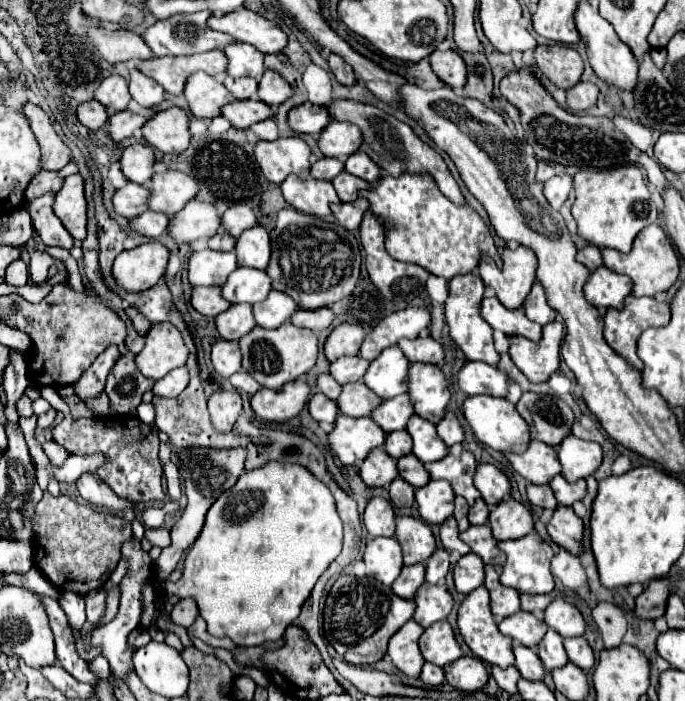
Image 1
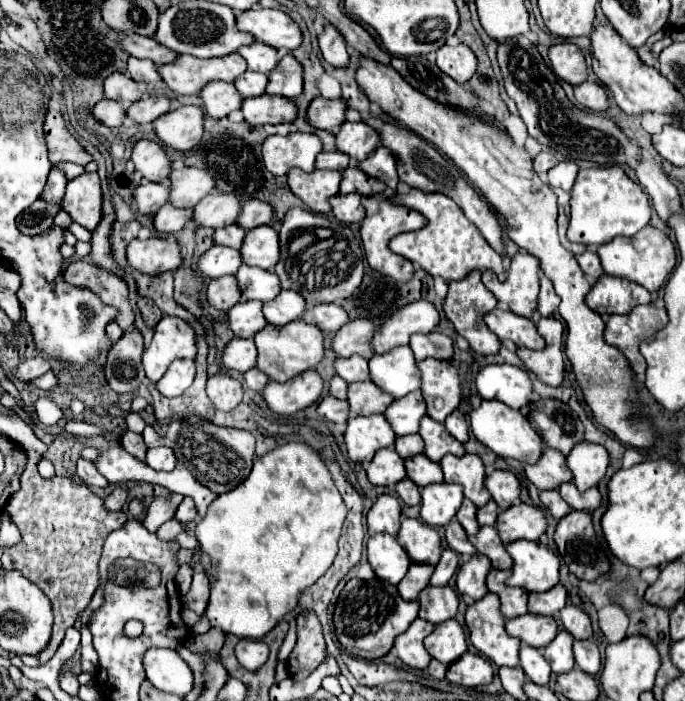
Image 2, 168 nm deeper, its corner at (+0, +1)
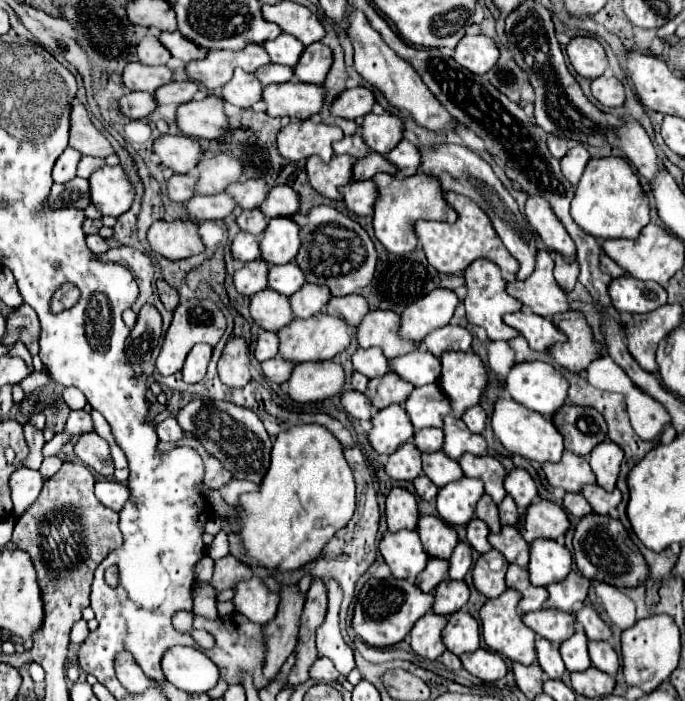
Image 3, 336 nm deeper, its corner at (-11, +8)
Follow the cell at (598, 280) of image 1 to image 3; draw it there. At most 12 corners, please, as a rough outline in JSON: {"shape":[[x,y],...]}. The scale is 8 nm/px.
{"shape":[[631,275],[613,279],[617,311],[649,313],[667,303],[655,281]]}

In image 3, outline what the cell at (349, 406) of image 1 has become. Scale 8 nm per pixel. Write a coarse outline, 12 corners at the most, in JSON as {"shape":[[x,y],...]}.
{"shape":[[389,371],[371,379],[365,395],[375,409],[403,403],[411,383]]}

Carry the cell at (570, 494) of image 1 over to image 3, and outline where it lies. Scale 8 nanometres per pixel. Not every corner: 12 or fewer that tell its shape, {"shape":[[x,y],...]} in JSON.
{"shape":[[583,487],[593,511],[607,515],[621,503],[619,489]]}

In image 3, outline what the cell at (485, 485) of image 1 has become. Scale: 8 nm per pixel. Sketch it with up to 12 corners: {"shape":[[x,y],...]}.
{"shape":[[513,469],[505,491],[525,511],[537,497],[537,487],[525,469]]}

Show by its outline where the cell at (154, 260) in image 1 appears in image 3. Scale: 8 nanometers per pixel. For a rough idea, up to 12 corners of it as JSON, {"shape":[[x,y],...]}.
{"shape":[[155,221],[153,253],[171,261],[205,249],[193,221]]}

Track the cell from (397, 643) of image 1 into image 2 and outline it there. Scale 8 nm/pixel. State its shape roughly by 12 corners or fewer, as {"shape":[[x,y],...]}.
{"shape":[[416,618],[394,642],[408,668],[424,670],[432,656],[424,638],[432,622]]}

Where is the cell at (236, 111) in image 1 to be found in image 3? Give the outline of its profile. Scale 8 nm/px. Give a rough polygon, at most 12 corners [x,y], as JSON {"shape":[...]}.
{"shape":[[299,81],[267,85],[269,117],[319,113],[323,87]]}

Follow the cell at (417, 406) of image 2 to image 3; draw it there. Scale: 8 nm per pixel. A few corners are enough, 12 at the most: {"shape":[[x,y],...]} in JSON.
{"shape":[[439,385],[413,389],[405,411],[415,429],[441,427],[451,405]]}

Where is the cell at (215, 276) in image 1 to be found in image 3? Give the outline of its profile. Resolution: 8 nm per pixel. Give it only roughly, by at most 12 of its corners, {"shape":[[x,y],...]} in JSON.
{"shape":[[239,233],[231,243],[235,261],[255,261],[259,239]]}

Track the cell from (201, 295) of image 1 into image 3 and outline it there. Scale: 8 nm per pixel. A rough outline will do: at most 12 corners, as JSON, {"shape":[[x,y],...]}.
{"shape":[[265,261],[243,263],[233,275],[241,295],[253,297],[267,287]]}

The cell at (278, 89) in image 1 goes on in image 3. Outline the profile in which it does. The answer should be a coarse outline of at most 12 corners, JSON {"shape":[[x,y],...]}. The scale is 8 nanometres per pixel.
{"shape":[[323,43],[303,49],[295,79],[321,85],[331,67]]}

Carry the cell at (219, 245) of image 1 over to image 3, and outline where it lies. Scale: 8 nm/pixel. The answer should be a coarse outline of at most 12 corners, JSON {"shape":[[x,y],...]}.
{"shape":[[259,209],[241,211],[237,225],[257,237],[267,227]]}

